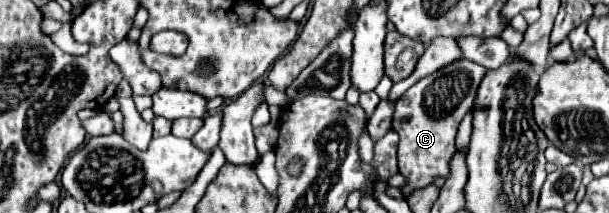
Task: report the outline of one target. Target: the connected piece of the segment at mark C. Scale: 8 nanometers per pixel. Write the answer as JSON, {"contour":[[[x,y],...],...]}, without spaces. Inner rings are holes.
{"contour":[[[462,57],[436,73],[420,79],[414,83],[394,105],[392,115],[392,129],[400,135],[398,145],[398,171],[406,179],[406,185],[400,187],[402,195],[408,197],[412,191],[428,187],[434,183],[436,177],[448,177],[450,173],[450,159],[456,153],[454,137],[458,131],[460,121],[470,111],[476,89],[484,77],[486,69],[470,59]],[[426,99],[428,107],[426,107]]]}

